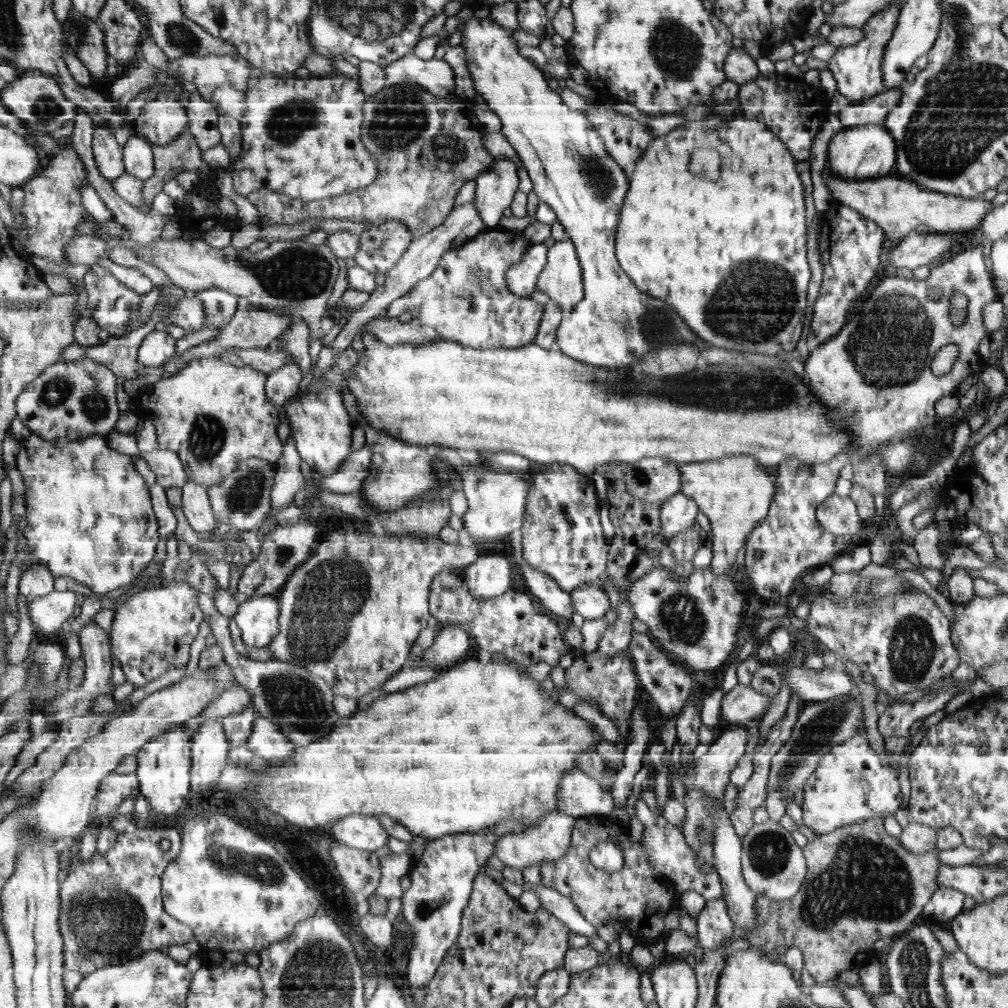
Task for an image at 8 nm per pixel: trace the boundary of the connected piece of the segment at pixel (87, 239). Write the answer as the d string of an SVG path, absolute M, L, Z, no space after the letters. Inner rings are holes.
M95 234L75 236L67 244L67 260L75 266L95 266L101 258L107 258L107 244Z

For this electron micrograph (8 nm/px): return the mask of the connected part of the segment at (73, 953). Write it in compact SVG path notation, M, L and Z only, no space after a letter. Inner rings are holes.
M129 828L117 838L117 844L111 852L103 856L93 856L89 864L81 864L79 852L73 852L73 872L63 882L63 916L61 928L65 936L65 966L67 970L81 972L85 976L115 964L125 964L133 960L137 952L167 950L173 944L187 944L195 938L195 932L173 918L165 908L163 898L163 876L167 868L181 856L183 834L179 830L165 828ZM167 840L169 850L161 848L161 842Z

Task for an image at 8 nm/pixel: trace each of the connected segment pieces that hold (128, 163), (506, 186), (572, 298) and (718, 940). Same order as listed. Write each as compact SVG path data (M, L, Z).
M145 136L129 138L125 144L125 168L127 174L141 178L143 182L155 176L155 144L151 144Z
M501 156L491 166L489 172L483 172L477 178L477 208L487 228L499 230L499 222L505 216L505 210L511 206L515 192L519 190L519 166Z
M571 238L555 242L549 250L549 262L541 274L539 290L549 294L565 312L571 312L585 300L585 270Z
M721 892L717 900L707 900L697 918L697 938L703 950L719 948L733 932L733 920L727 914L727 902Z

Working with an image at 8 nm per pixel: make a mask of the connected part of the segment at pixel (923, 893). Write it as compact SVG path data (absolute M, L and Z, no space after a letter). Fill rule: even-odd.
M865 820L817 836L803 848L803 856L809 872L805 884L801 884L801 892L787 902L767 904L759 898L755 922L743 928L743 944L773 956L783 956L789 948L797 948L817 984L839 976L837 960L855 960L855 954L869 950L877 940L891 940L893 934L907 930L923 906L927 906L929 896L937 892L933 882L941 866L937 850L933 848L919 856L907 852L885 834L883 820ZM833 950L841 950L843 958Z

